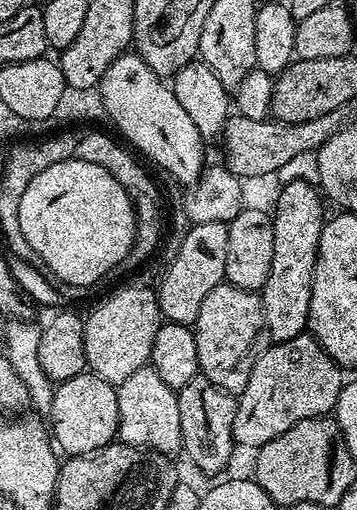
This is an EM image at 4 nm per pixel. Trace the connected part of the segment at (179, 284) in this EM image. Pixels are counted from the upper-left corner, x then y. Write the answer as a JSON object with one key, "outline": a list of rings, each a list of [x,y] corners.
{"outline":[[[221,222],[191,224],[188,229],[163,276],[163,281],[157,284],[157,295],[164,321],[191,326],[194,325],[197,314],[201,314],[201,305],[209,290],[227,279],[225,254],[229,250],[229,234],[227,225]]]}

